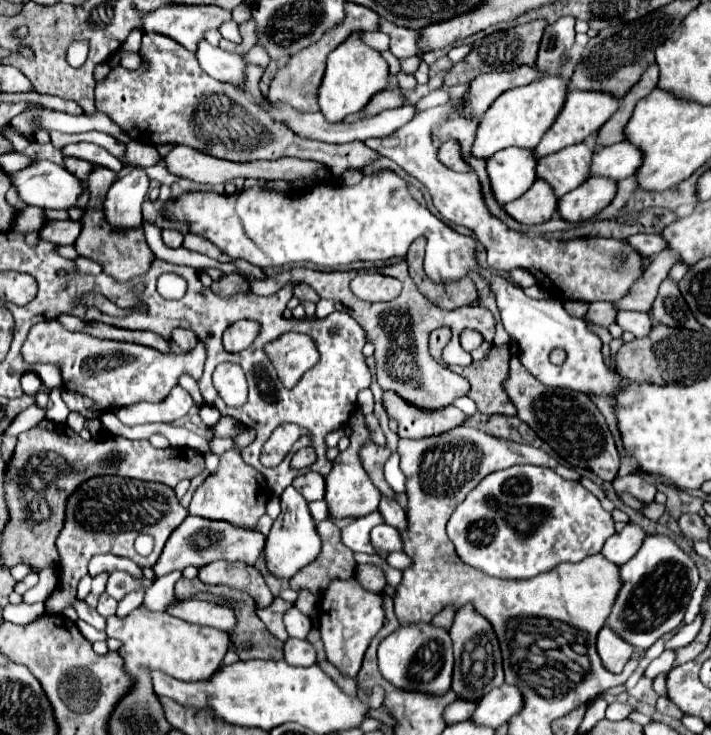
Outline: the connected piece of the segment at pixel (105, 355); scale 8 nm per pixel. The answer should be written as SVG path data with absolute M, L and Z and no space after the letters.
M57 320L35 324L21 352L27 364L57 364L61 368L63 386L93 398L93 402L101 406L101 412L113 412L137 402L163 402L171 388L177 386L179 374L201 374L205 362L205 348L201 344L189 354L175 354L171 350L159 352L141 344L99 340L87 334L69 332Z

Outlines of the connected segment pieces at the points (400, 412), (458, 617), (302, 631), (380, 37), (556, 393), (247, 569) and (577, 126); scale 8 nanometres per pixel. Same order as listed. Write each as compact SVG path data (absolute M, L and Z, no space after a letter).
M383 392L383 408L387 416L391 416L399 424L397 434L401 438L411 438L411 440L443 434L447 430L463 426L469 418L465 412L461 412L455 406L447 406L443 410L433 410L433 412L409 406L395 392Z
M463 606L455 614L455 622L449 630L453 640L453 652L455 652L455 668L453 668L453 682L451 690L461 700L477 702L481 700L489 690L503 684L503 666L501 666L501 652L499 642L495 638L495 632L491 624L479 616L473 606Z
M291 606L285 612L285 628L287 628L289 636L293 636L293 638L305 638L307 632L309 632L309 628L311 628L311 620L297 606Z
M363 31L363 41L374 49L383 52L389 48L389 36L382 32Z
M517 356L511 358L509 364L509 378L505 380L505 390L513 404L517 406L517 416L527 422L535 434L547 442L563 460L571 466L589 468L601 480L613 482L619 470L619 454L613 442L613 436L605 424L605 418L595 408L593 400L587 394L571 392L571 390L553 390L541 386L519 362Z
M217 560L211 562L209 566L199 568L197 578L211 586L229 586L233 590L247 592L255 600L257 608L265 608L273 602L273 594L269 592L259 570L255 570L245 562Z
M581 90L569 92L563 110L555 118L553 126L543 134L541 142L535 146L533 156L535 158L541 158L541 156L547 156L547 154L553 154L553 152L563 150L569 144L581 144L581 142L585 142L589 136L593 136L603 126L605 120L609 120L609 116L617 108L619 108L619 100L615 100L609 94L603 94L603 92L581 92Z

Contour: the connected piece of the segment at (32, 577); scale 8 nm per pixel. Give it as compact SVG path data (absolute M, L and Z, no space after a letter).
M32 572L27 575L22 581L16 583L14 591L23 595L29 589L33 588L39 582L39 575L37 572Z

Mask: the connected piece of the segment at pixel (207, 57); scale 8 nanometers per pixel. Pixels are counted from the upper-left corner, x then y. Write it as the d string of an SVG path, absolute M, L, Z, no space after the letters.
M201 40L197 46L197 60L201 68L221 82L243 84L243 70L245 70L245 56L225 52L221 48L211 46L207 40Z

